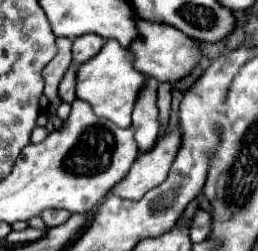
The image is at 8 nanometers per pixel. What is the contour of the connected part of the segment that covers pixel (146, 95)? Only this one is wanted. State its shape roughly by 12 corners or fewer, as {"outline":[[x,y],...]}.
{"outline":[[156,78],[144,80],[144,90],[132,112],[140,152],[160,138]]}

